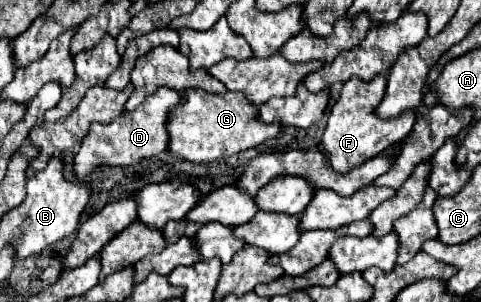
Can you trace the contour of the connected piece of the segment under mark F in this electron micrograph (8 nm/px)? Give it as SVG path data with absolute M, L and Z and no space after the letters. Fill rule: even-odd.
M350 77L344 87L342 93L338 97L338 101L334 103L330 115L328 115L328 123L322 135L322 153L326 157L326 163L336 171L346 175L350 169L366 163L368 159L376 157L378 153L382 153L384 149L388 149L394 143L400 143L412 129L414 125L414 117L416 111L408 111L402 113L402 117L384 121L378 119L374 115L374 109L378 107L378 103L384 97L384 89L386 89L386 77L374 77L372 81L362 81L358 77Z

